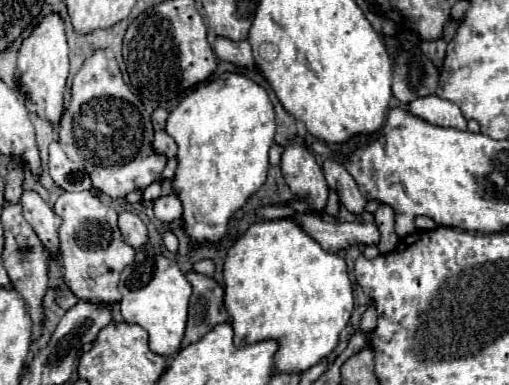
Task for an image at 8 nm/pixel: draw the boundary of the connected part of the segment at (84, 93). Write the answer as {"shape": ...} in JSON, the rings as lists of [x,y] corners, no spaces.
{"shape":[[[97,49],[73,77],[71,103],[59,121],[59,145],[71,161],[85,165],[93,187],[115,199],[161,179],[167,157],[155,153],[151,139],[153,125],[141,99],[123,81],[113,53]]]}

